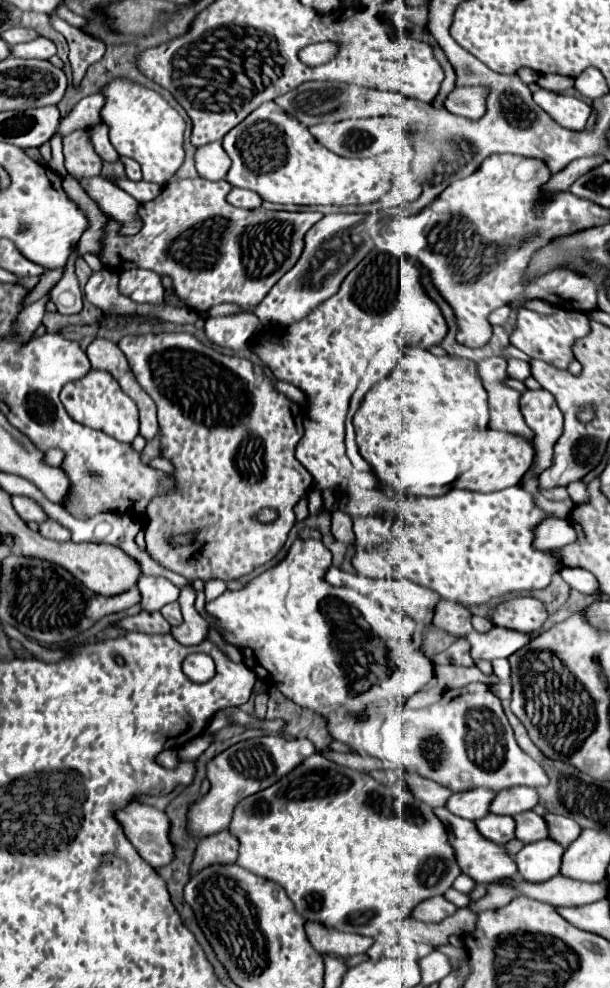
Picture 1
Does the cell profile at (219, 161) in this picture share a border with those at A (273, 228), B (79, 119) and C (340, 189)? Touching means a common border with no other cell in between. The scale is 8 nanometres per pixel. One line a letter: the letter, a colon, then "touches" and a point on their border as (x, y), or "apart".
A: touches (210, 179)
B: apart
C: touches (229, 157)

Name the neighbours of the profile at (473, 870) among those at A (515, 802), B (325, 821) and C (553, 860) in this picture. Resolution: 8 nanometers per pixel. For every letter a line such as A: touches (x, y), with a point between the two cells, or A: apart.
A: apart
B: touches (448, 839)
C: touches (516, 867)

